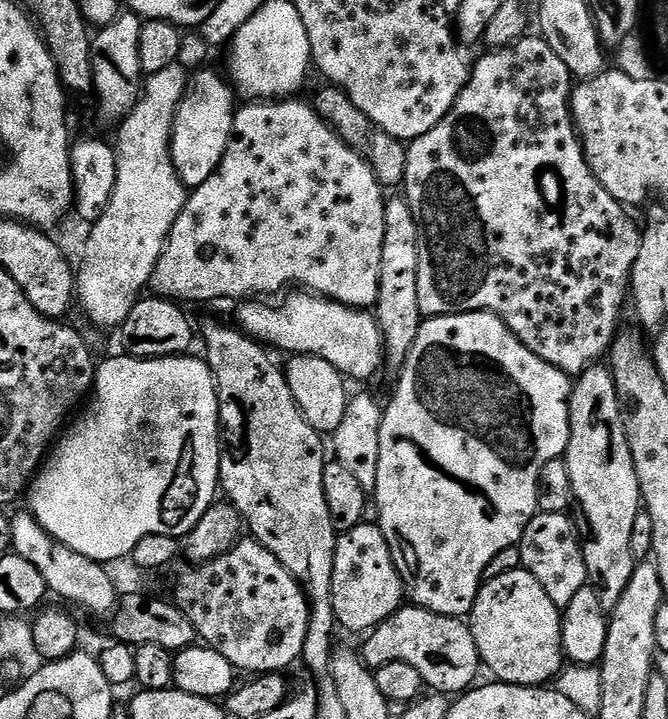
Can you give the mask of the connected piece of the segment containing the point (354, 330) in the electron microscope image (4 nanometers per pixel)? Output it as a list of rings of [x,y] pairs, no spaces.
[[[307,290],[293,292],[296,293],[289,298],[288,308],[275,308],[264,298],[243,301],[236,312],[240,331],[269,349],[281,348],[287,354],[326,358],[349,381],[368,380],[380,367],[385,367],[384,335],[371,311],[351,308]]]

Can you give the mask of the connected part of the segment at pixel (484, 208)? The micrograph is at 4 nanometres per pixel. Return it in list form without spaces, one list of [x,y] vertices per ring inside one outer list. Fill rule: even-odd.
[[[528,34],[528,35],[525,35],[525,36],[524,36],[524,37],[523,37],[523,38],[521,38],[521,39],[519,39],[519,40],[517,40],[517,41],[516,41],[516,43],[515,43],[515,44],[509,44],[509,45],[508,45],[508,47],[507,47],[507,48],[497,48],[497,49],[495,49],[495,50],[488,50],[488,53],[486,53],[486,54],[485,54],[485,56],[484,56],[484,57],[482,57],[482,58],[481,58],[481,60],[480,60],[480,61],[478,61],[478,62],[477,62],[477,64],[474,64],[474,67],[473,67],[473,68],[472,68],[472,69],[471,69],[471,72],[470,72],[470,75],[469,75],[469,78],[468,78],[468,84],[467,84],[467,85],[466,85],[466,87],[464,87],[464,89],[463,89],[463,90],[462,90],[462,94],[461,94],[461,95],[460,95],[460,96],[459,96],[459,98],[458,98],[458,99],[456,99],[456,105],[454,105],[454,106],[453,106],[453,108],[452,108],[452,109],[451,109],[451,110],[450,110],[450,114],[446,114],[446,118],[442,118],[442,122],[438,122],[438,126],[434,126],[434,130],[430,130],[430,134],[422,134],[422,138],[418,138],[418,139],[417,139],[417,140],[414,140],[414,141],[411,141],[411,143],[409,143],[409,144],[408,144],[408,145],[407,145],[407,149],[408,149],[408,165],[407,165],[407,166],[406,166],[406,174],[405,174],[405,175],[404,175],[404,182],[403,182],[403,185],[402,185],[402,192],[403,192],[403,195],[404,195],[404,196],[405,196],[405,197],[406,197],[406,199],[407,199],[407,201],[408,201],[408,205],[409,205],[409,206],[410,206],[410,210],[414,210],[414,222],[418,222],[418,234],[419,234],[419,235],[420,235],[420,239],[419,239],[419,241],[420,241],[420,249],[419,249],[419,250],[418,250],[418,306],[419,306],[419,307],[420,307],[420,315],[421,315],[421,317],[424,317],[424,318],[431,318],[431,317],[433,317],[433,316],[453,316],[453,315],[454,315],[454,314],[462,314],[462,313],[463,313],[463,312],[492,312],[492,313],[493,313],[493,314],[495,314],[495,316],[500,316],[500,317],[501,317],[501,318],[503,318],[503,319],[504,319],[504,321],[505,321],[505,322],[506,322],[506,323],[507,323],[507,324],[508,324],[508,328],[509,328],[509,329],[511,329],[511,331],[512,331],[512,332],[513,332],[513,333],[514,333],[514,335],[515,335],[515,336],[516,336],[516,337],[518,337],[518,338],[519,338],[519,340],[521,340],[521,342],[523,342],[523,343],[524,343],[524,344],[525,344],[525,346],[526,346],[526,347],[528,347],[528,348],[529,348],[529,349],[530,349],[530,351],[531,351],[531,352],[533,352],[533,353],[534,353],[534,354],[538,354],[538,358],[542,358],[542,359],[543,359],[543,360],[545,360],[545,361],[546,361],[546,362],[550,362],[550,364],[551,364],[551,365],[552,365],[552,366],[554,366],[554,367],[555,367],[555,368],[558,368],[558,369],[560,369],[560,370],[562,370],[562,371],[563,371],[563,372],[565,372],[565,374],[567,374],[567,375],[568,375],[568,376],[569,376],[569,377],[570,377],[570,378],[576,378],[576,377],[579,377],[579,375],[580,375],[580,373],[581,373],[581,372],[585,372],[585,370],[586,370],[586,369],[588,369],[588,368],[591,368],[591,367],[593,367],[593,366],[596,366],[596,365],[599,365],[599,364],[600,364],[600,363],[601,363],[601,361],[603,361],[603,360],[600,360],[600,359],[602,359],[602,358],[603,358],[603,356],[604,356],[604,359],[605,359],[605,357],[607,357],[607,356],[608,356],[608,355],[609,355],[609,352],[610,352],[610,349],[611,349],[611,346],[612,346],[612,344],[613,344],[613,342],[615,342],[615,341],[616,341],[616,333],[617,333],[617,332],[619,332],[619,331],[620,331],[620,329],[621,329],[621,327],[622,327],[622,321],[620,321],[620,311],[622,311],[622,310],[623,310],[623,308],[624,308],[624,304],[625,304],[625,308],[626,308],[626,301],[627,301],[627,300],[628,300],[628,299],[629,299],[629,296],[630,296],[630,289],[629,289],[629,284],[630,284],[630,282],[631,282],[631,270],[632,270],[632,269],[634,269],[634,260],[635,260],[635,258],[636,258],[636,257],[637,257],[637,255],[638,255],[638,248],[639,248],[639,242],[640,242],[640,236],[641,236],[641,229],[640,229],[640,228],[639,228],[639,227],[638,227],[638,224],[637,224],[637,221],[636,221],[636,224],[635,224],[635,222],[634,222],[634,221],[632,221],[632,220],[631,220],[631,218],[630,218],[630,217],[628,217],[628,212],[629,212],[629,209],[628,209],[628,208],[627,208],[627,207],[625,207],[625,205],[623,205],[623,204],[619,204],[619,203],[618,203],[618,202],[617,202],[617,200],[615,200],[615,198],[614,198],[614,197],[613,197],[613,196],[611,196],[611,194],[609,194],[609,192],[608,192],[608,191],[607,191],[607,190],[606,190],[606,189],[605,189],[605,188],[603,188],[603,187],[602,187],[602,186],[601,186],[601,184],[600,184],[600,183],[599,183],[599,182],[598,182],[598,178],[594,178],[594,174],[593,174],[593,173],[592,173],[592,171],[591,171],[591,170],[590,170],[590,166],[589,166],[589,165],[588,165],[588,163],[587,163],[587,162],[586,162],[586,158],[585,158],[585,157],[584,157],[584,145],[583,145],[583,144],[581,144],[581,143],[580,143],[580,138],[579,138],[579,135],[578,135],[578,133],[577,133],[577,130],[576,130],[576,126],[575,126],[575,123],[574,123],[574,121],[573,121],[573,119],[572,119],[572,110],[571,110],[571,106],[570,106],[570,102],[571,102],[571,96],[572,96],[572,89],[573,89],[573,87],[574,87],[574,77],[573,77],[573,75],[572,75],[572,71],[570,71],[570,69],[569,69],[569,68],[568,68],[568,67],[567,67],[567,66],[566,66],[566,62],[562,62],[562,58],[558,58],[558,54],[554,54],[554,50],[550,50],[550,46],[549,46],[549,45],[548,45],[548,43],[547,43],[547,42],[546,42],[546,41],[544,41],[544,37],[543,37],[543,36],[541,36],[541,35],[539,35],[539,34]]]

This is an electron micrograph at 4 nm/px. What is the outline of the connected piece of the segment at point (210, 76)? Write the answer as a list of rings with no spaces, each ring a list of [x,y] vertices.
[[[200,70],[188,81],[188,88],[172,123],[172,161],[174,170],[185,188],[202,186],[222,162],[226,146],[232,137],[232,118],[238,107],[238,96],[233,85],[223,75]]]

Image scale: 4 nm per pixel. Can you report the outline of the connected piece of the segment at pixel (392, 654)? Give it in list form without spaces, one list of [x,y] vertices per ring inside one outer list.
[[[404,606],[389,620],[372,629],[365,640],[368,641],[364,644],[362,659],[369,668],[381,668],[386,662],[410,662],[410,666],[422,674],[425,685],[437,693],[463,694],[477,683],[476,675],[482,672],[472,629],[455,616]]]

